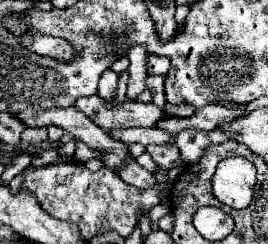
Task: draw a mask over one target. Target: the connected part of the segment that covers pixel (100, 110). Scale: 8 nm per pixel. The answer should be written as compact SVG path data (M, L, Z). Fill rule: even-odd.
M99 96L79 98L75 108L89 116L105 132L115 132L121 128L157 128L159 120L171 118L171 114L167 114L163 108L157 108L155 104L139 104L127 100L121 106L107 106L107 102Z

